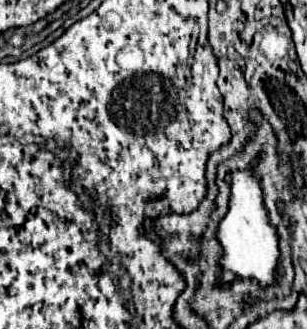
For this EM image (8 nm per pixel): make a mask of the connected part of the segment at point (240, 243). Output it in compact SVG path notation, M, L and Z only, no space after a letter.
M249 170L229 172L225 181L231 184L231 204L225 220L219 224L217 238L223 246L223 266L225 270L239 274L241 278L255 278L261 286L273 284L277 274L277 258L279 258L279 238L275 228L269 224L267 212L261 200L259 182L251 178Z

